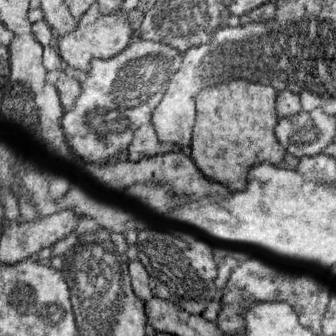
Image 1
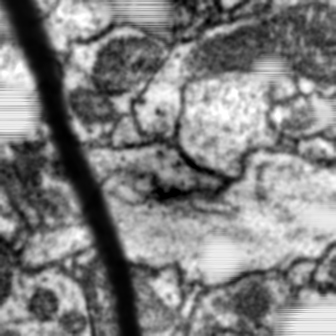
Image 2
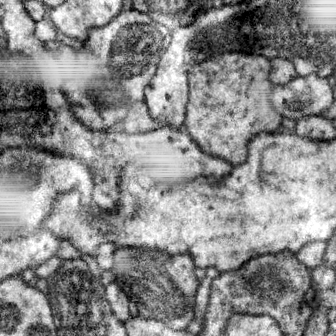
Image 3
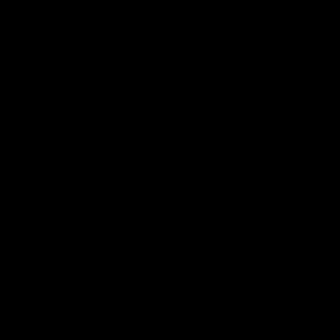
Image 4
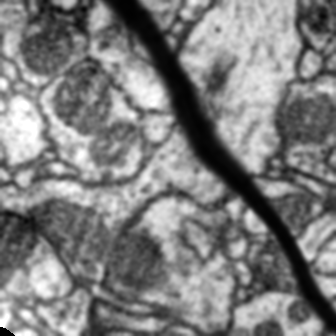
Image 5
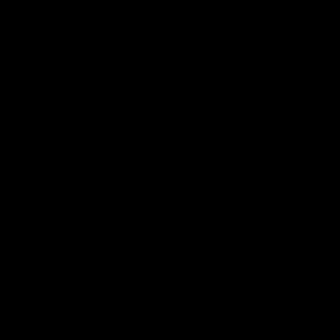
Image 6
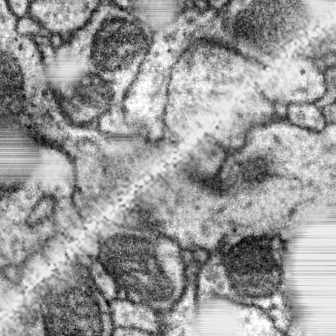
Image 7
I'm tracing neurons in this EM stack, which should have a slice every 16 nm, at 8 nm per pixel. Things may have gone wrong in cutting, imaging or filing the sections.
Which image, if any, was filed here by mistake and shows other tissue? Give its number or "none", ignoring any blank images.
none

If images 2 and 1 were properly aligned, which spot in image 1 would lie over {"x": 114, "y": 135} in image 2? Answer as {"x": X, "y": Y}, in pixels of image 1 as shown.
{"x": 131, "y": 147}

